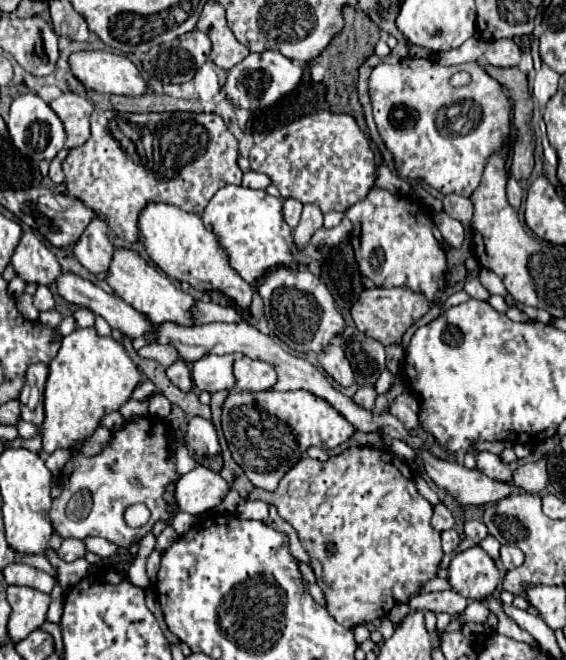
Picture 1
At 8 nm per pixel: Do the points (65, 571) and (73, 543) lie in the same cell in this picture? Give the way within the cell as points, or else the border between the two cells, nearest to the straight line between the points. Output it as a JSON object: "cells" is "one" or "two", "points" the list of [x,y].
{"cells":"two","points":[[57,551],[57,555],[66,562],[74,562],[74,560],[85,558]]}

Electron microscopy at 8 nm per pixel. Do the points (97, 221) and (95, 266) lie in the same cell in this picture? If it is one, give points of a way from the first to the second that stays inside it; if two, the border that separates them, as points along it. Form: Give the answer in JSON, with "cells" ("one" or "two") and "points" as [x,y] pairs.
{"cells":"one","points":[[93,244]]}

